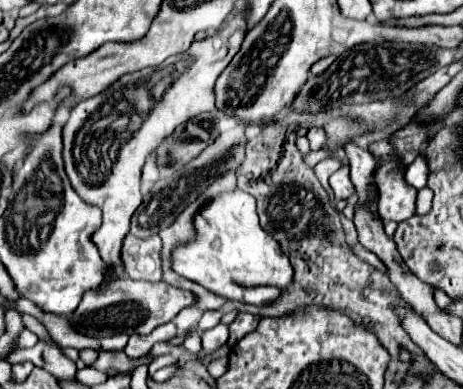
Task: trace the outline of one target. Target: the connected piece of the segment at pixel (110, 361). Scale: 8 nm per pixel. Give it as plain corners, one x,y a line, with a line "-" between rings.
100,351
96,361
92,363
92,367
96,371
108,373
108,371
132,371
136,365
140,363
150,363
150,357
142,357
142,359
128,359
124,351

